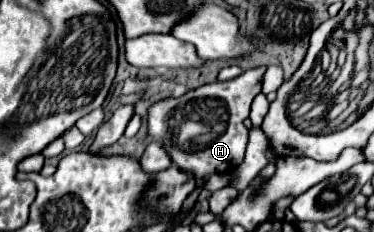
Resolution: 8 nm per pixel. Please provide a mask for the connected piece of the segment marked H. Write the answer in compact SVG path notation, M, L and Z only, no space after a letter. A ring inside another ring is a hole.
M254 67L254 69L244 71L240 77L232 79L232 81L224 81L224 83L216 81L216 83L204 85L200 89L188 91L186 95L182 95L178 99L164 99L164 101L154 103L150 107L150 113L148 113L148 133L154 139L164 143L164 147L170 153L172 163L176 167L182 167L184 171L194 171L196 179L202 179L202 177L212 175L212 173L236 171L238 165L244 161L244 153L246 153L246 145L248 145L248 129L244 127L244 119L250 113L252 99L262 91L264 71L266 71L266 67ZM200 99L202 101L208 99L208 109L212 113L212 117L208 117L210 119L210 131L194 135L186 143L180 143L178 139L174 139L174 133L170 133L168 121L170 121L174 109L178 109L184 103L200 101Z

